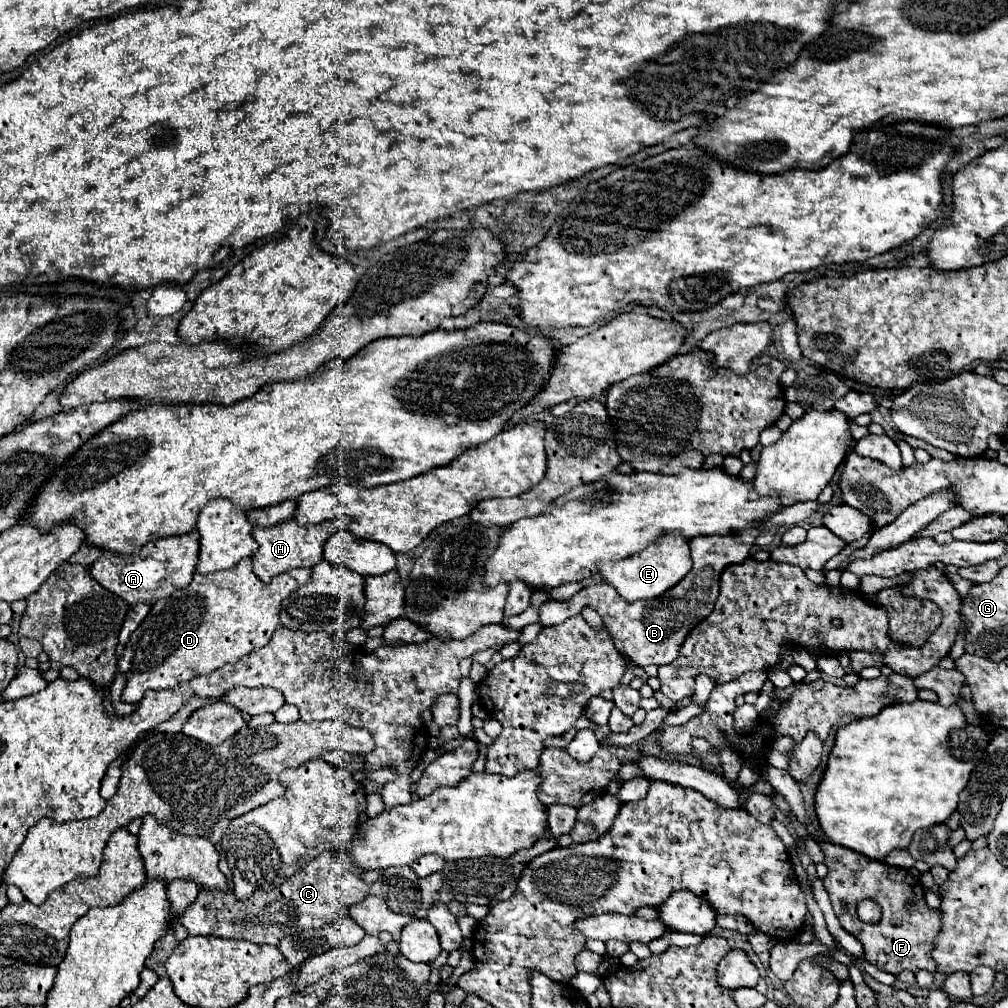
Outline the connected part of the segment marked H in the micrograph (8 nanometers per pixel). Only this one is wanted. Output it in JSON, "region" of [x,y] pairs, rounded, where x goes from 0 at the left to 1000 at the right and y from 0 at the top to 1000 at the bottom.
{"region":[[[345,512],[341,514],[331,514],[331,516],[323,516],[317,520],[306,520],[306,522],[296,522],[292,516],[284,516],[276,522],[270,524],[252,524],[250,526],[250,534],[258,540],[256,548],[250,552],[250,560],[252,560],[252,567],[254,571],[262,577],[268,579],[268,575],[284,565],[290,563],[308,563],[313,558],[319,556],[319,542],[321,538],[335,526],[341,526],[345,522]]]}

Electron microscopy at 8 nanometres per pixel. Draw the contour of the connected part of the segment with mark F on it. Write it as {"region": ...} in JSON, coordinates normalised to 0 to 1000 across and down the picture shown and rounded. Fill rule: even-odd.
{"region":[[[823,835],[813,837],[819,847],[817,857],[821,859],[821,867],[815,873],[819,885],[823,887],[825,901],[839,925],[849,929],[855,935],[857,950],[871,958],[877,964],[891,968],[901,962],[909,964],[913,960],[929,964],[929,954],[925,952],[925,933],[933,925],[933,905],[923,903],[917,895],[917,881],[911,871],[907,871],[901,863],[881,859],[871,853],[863,853],[847,843],[837,839],[829,839]],[[857,891],[871,893],[875,901],[875,913],[871,917],[857,917],[849,909],[849,897]]]}

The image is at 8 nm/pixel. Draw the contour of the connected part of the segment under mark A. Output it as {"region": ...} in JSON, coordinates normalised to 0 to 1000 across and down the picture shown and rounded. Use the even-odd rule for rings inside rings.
{"region":[[[187,528],[183,532],[167,532],[147,538],[145,554],[101,548],[101,552],[91,560],[89,569],[99,581],[113,587],[127,599],[153,599],[161,593],[167,593],[173,585],[183,583],[187,581],[187,577],[190,577],[192,563],[196,560],[196,538],[196,528]]]}

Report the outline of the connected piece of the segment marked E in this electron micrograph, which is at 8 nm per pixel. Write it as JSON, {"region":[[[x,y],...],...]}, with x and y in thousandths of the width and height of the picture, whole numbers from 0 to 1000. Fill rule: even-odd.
{"region":[[[667,528],[655,532],[649,540],[645,540],[633,550],[627,550],[615,558],[595,560],[593,567],[601,573],[603,579],[607,579],[613,585],[617,593],[621,593],[623,597],[631,597],[631,595],[645,595],[659,589],[661,585],[671,581],[685,565],[687,565],[685,538],[675,528]]]}

